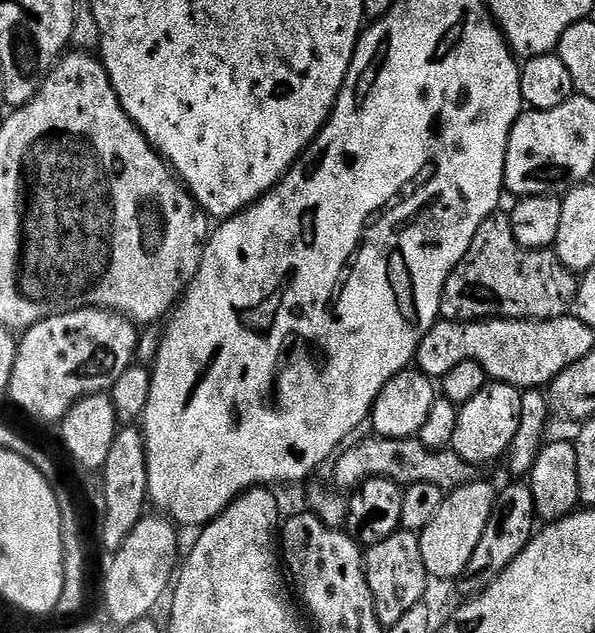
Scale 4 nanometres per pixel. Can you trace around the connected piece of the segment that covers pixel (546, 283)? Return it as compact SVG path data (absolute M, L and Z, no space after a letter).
M496 211L477 227L469 251L456 263L443 288L439 316L445 321L552 321L575 304L576 274L565 268L554 248L526 249L513 235L510 216Z

